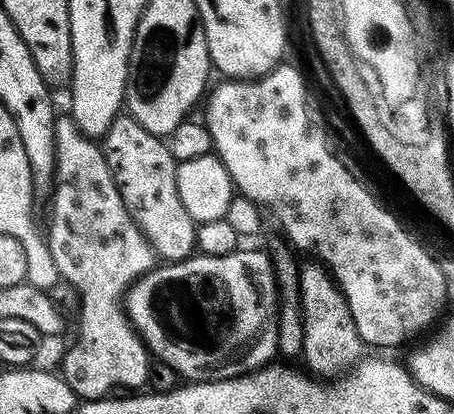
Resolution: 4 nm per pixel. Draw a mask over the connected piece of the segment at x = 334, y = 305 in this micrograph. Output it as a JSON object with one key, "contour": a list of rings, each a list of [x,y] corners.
{"contour":[[[305,263],[300,269],[299,292],[303,312],[303,361],[318,378],[334,378],[357,365],[364,354],[364,345],[350,316],[349,305],[340,287],[321,263]]]}

